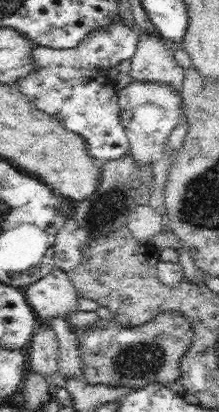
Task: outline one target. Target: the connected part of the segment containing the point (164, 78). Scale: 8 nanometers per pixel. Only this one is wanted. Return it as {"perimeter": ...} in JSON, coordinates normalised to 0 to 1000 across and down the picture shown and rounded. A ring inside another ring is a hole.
{"perimeter":[[[621,61],[603,68],[635,80],[635,102],[598,141],[589,182],[603,194],[749,199],[822,223],[845,170],[804,153],[749,95],[717,75],[662,78]]]}

